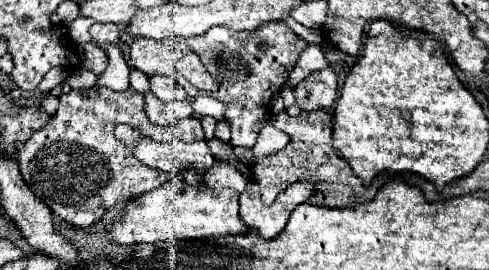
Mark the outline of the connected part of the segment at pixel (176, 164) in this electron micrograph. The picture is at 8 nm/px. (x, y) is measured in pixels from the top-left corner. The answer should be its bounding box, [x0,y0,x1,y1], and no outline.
[116,125,214,175]

